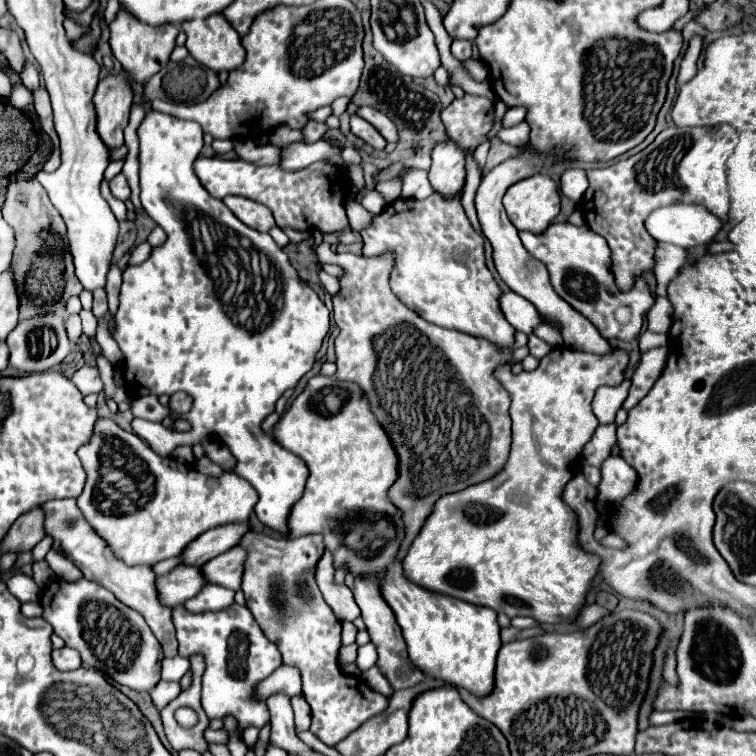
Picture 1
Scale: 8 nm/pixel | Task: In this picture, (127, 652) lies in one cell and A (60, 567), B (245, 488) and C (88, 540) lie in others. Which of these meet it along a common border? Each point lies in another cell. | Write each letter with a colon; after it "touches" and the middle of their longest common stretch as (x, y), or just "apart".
A: touches (69, 582)
B: apart
C: touches (130, 607)

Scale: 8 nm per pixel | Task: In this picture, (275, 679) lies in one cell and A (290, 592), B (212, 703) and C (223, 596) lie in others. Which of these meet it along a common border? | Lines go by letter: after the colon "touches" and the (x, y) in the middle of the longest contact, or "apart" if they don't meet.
A: touches (299, 674)
B: touches (259, 681)
C: apart

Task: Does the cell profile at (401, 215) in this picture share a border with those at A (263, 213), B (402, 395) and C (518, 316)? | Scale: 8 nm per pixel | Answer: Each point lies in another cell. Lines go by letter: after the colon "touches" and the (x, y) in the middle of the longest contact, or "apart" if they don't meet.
A: apart
B: touches (441, 325)
C: touches (504, 314)

